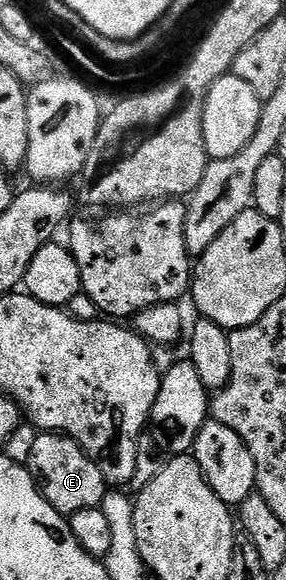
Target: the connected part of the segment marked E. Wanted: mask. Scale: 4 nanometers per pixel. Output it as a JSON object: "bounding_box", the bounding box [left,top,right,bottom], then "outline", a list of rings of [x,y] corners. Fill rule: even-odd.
{"bounding_box":[27,432,107,516],"outline":[[[41,432],[36,436],[29,446],[27,469],[47,504],[66,516],[100,506],[107,493],[107,483],[103,472],[81,451],[80,444],[56,432]]]}

